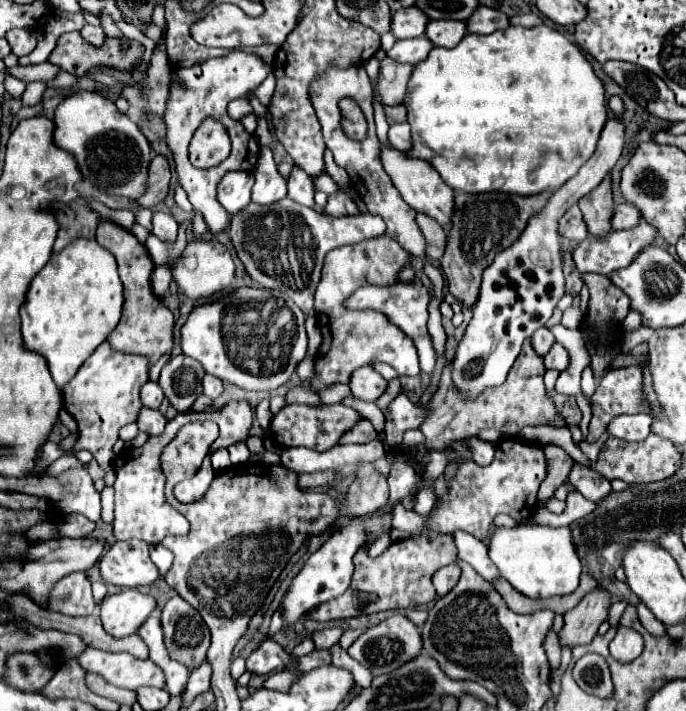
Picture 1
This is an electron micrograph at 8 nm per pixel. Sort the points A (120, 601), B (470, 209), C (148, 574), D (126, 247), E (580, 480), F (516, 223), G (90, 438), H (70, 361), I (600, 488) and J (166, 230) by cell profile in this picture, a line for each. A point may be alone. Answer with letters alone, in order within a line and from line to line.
A
B F
C
D
E I
G
H
J

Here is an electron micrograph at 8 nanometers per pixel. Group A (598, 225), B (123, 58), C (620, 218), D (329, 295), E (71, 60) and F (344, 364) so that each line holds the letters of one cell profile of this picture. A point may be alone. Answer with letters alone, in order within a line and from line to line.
A
B E
C
D F

